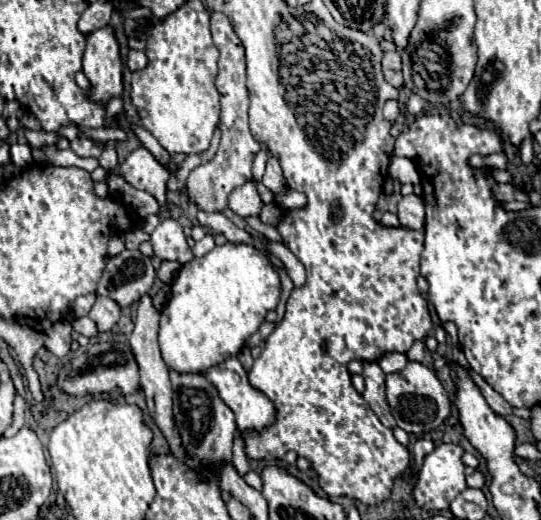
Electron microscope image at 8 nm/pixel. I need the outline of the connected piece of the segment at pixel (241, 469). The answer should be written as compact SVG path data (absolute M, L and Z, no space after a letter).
M237 428L235 432L235 440L233 440L233 464L237 468L237 472L243 476L245 472L249 472L249 460L245 456L245 444L243 444L243 434L245 430Z

